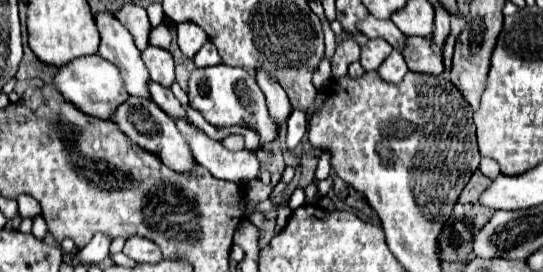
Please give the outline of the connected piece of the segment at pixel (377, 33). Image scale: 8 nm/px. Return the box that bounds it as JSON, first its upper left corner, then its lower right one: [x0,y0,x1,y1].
[358,16,406,50]

